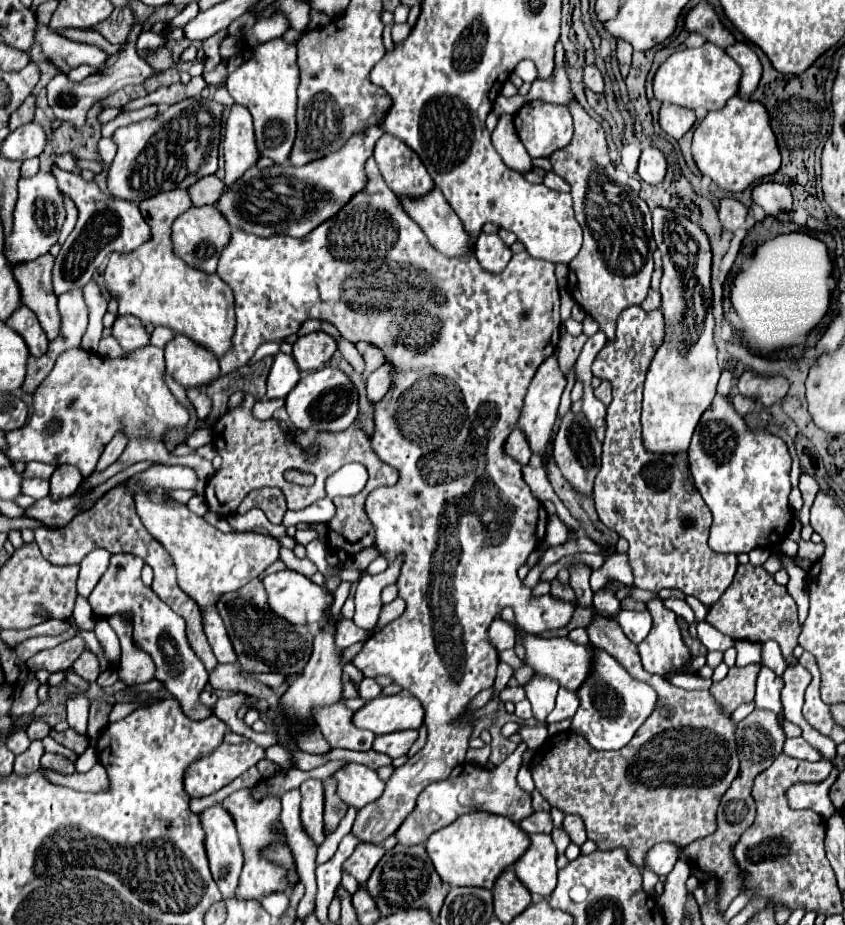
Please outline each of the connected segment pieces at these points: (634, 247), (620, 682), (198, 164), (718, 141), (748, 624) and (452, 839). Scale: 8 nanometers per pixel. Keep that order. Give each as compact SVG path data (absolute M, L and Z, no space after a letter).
M570 103L570 111L574 117L572 143L550 157L554 173L572 187L570 195L574 199L576 221L584 231L584 245L568 265L568 289L586 315L594 317L606 337L612 339L620 311L630 305L640 305L650 289L650 275L654 269L652 253L656 251L652 219L648 205L638 197L638 193L628 185L616 183L602 125L578 103Z
M594 649L594 671L588 681L578 689L580 707L572 717L572 731L586 737L594 749L622 749L638 731L638 727L652 715L658 703L658 693L636 681L624 667L600 649Z
M184 99L154 119L144 119L118 127L114 141L118 153L108 167L108 189L116 199L144 201L160 191L188 189L198 179L214 175L218 169L218 145L220 145L220 119L224 105L214 99Z
M732 97L726 107L710 111L694 131L692 155L702 171L724 191L744 191L754 181L768 177L780 167L780 151L776 135L770 127L770 115L758 101Z
M740 565L736 571L736 579L732 587L708 609L706 623L716 627L718 631L730 635L734 640L776 641L788 663L794 663L792 651L796 647L796 639L800 635L798 609L794 599L788 595L786 587L780 587L774 577L764 567L746 567Z
M468 813L456 819L446 829L432 833L426 849L444 883L492 889L500 873L514 865L516 859L530 847L530 837L508 817L490 813Z

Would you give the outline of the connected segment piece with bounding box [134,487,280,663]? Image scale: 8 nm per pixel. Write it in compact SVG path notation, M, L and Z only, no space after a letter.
M136 489L134 491L136 513L146 525L146 529L164 545L164 549L174 559L178 569L178 587L196 601L202 613L204 635L210 641L210 647L220 663L234 663L236 653L226 635L222 617L218 615L216 603L220 595L244 587L248 581L256 579L266 567L278 559L280 543L274 537L264 537L256 533L222 533L216 527L208 525L202 517L192 513L186 505L174 501L166 489Z

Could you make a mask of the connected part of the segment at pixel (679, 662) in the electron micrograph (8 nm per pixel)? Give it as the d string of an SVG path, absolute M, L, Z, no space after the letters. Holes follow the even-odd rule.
M654 597L646 601L646 607L652 615L654 621L666 621L666 625L652 625L650 635L638 643L638 651L642 657L642 665L648 673L664 677L666 673L672 671L682 671L682 673L694 673L692 669L692 655L690 649L684 645L676 615L674 611L666 609L660 597ZM660 613L660 615L654 615Z

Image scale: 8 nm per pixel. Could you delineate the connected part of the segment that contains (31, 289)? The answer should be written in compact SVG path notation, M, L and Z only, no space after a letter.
M50 253L32 263L12 267L12 273L22 289L22 303L36 313L49 341L60 335L60 313L52 289L52 267L54 257Z

